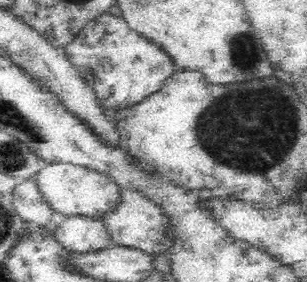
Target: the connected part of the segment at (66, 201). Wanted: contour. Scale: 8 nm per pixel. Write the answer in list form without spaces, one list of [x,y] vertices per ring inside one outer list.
[[[67,162],[49,163],[33,178],[46,203],[58,214],[101,216],[117,202],[119,186],[107,174]]]

